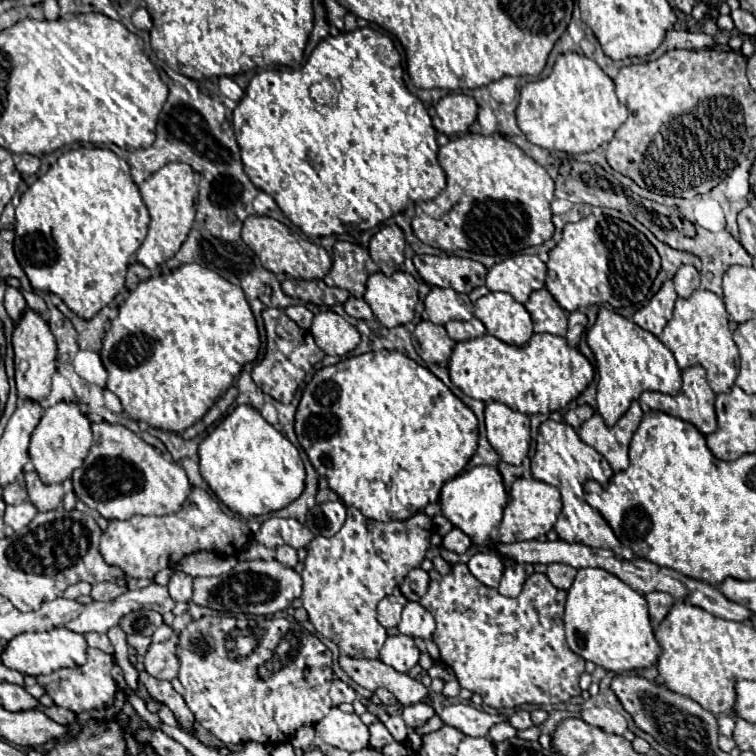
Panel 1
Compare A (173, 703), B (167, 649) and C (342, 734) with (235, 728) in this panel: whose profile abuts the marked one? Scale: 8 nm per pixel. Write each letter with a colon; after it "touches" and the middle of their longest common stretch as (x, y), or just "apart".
A: touches (188, 708)
B: touches (176, 655)
C: touches (324, 716)

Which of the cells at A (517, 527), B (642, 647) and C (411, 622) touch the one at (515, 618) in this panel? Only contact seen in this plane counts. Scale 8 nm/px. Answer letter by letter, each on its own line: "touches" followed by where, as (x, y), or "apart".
A: apart
B: touches (564, 631)
C: touches (432, 617)

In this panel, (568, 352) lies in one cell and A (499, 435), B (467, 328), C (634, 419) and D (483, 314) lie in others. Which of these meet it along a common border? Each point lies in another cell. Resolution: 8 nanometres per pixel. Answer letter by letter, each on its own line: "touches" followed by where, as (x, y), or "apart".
A: touches (509, 407)
B: touches (472, 338)
C: apart
D: touches (509, 343)

